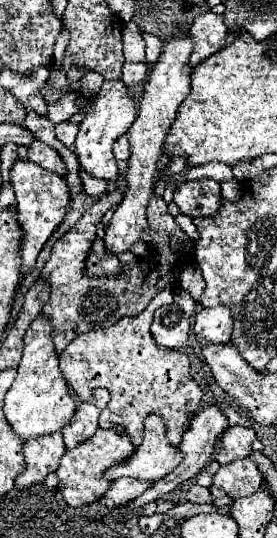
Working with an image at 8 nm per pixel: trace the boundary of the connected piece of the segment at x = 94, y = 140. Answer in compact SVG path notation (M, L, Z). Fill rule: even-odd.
M110 80L104 82L102 90L98 92L92 110L80 124L80 132L76 136L76 156L80 160L80 168L88 172L94 178L106 180L106 182L116 182L118 180L118 166L112 154L112 144L118 136L126 134L132 122L136 120L136 106L134 106L134 96L124 88L122 80Z

